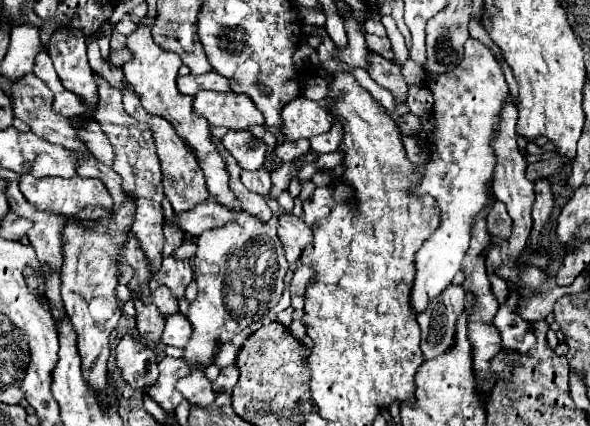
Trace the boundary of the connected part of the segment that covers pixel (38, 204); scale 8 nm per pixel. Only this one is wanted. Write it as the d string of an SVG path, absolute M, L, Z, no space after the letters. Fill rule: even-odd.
M24 173L20 177L20 191L26 197L26 201L36 209L42 209L42 211L50 209L66 217L80 215L80 219L94 219L94 217L98 219L108 215L110 207L114 205L108 189L100 179L80 177L80 175L74 175L70 179L36 179L30 173Z

